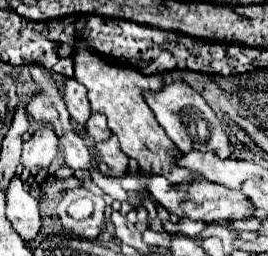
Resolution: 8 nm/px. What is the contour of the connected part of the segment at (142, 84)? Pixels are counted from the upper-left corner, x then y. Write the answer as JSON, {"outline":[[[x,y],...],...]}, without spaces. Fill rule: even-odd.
{"outline":[[[82,42],[76,44],[76,52],[78,54],[74,54],[74,74],[76,80],[86,86],[92,110],[108,118],[108,126],[114,132],[114,136],[118,136],[122,150],[138,162],[138,168],[142,172],[148,172],[148,176],[152,174],[164,176],[172,186],[204,180],[204,176],[188,172],[186,168],[180,168],[176,164],[176,156],[182,156],[182,152],[176,150],[176,144],[166,136],[164,128],[160,128],[152,110],[144,102],[144,92],[158,92],[160,88],[164,88],[164,78],[160,74],[142,76],[134,68],[114,66],[96,56],[94,52],[90,52]]]}

